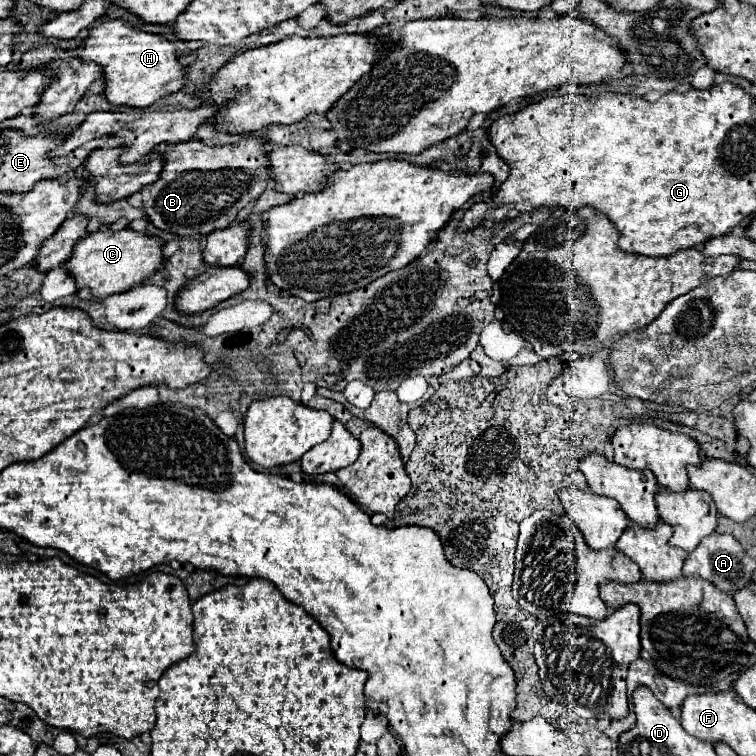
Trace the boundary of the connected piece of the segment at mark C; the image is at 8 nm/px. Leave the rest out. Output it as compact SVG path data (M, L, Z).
M100 228L82 238L80 244L74 246L72 256L64 264L64 268L76 280L78 292L88 288L96 300L104 300L110 294L120 294L142 284L144 278L154 274L162 264L164 264L162 242L158 238L134 232L130 228L118 232L112 232L110 228Z

